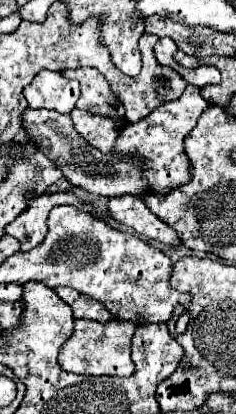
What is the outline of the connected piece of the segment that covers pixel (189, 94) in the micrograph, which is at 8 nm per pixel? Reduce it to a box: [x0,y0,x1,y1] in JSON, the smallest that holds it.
[21,86,209,196]

